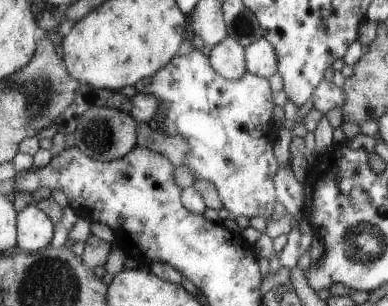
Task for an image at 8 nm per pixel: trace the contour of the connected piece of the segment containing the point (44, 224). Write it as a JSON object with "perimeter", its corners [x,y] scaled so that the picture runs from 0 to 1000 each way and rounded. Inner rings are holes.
{"perimeter":[[[72,670],[44,699],[44,807],[80,827],[124,807],[139,778],[142,732],[113,686]]]}

